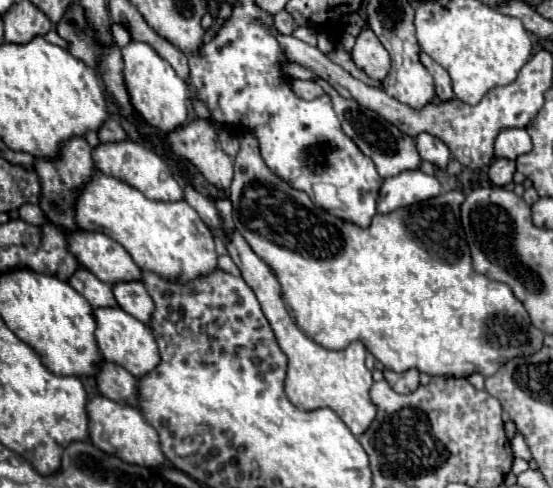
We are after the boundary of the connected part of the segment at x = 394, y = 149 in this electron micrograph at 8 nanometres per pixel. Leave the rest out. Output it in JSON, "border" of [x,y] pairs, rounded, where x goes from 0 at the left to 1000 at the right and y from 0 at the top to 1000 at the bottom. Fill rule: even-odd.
{"border":[[[575,158],[571,170],[579,170],[582,182],[600,199],[600,215],[618,252],[622,273],[651,301],[651,309],[662,322],[669,322],[676,330],[676,338],[691,363],[712,363],[734,346],[759,342],[759,318],[752,309],[752,293],[745,281],[738,281],[734,273],[723,273],[723,264],[716,264],[716,256],[709,256],[705,248],[694,248],[694,240],[687,240],[684,232],[673,232],[673,223],[658,223],[655,215],[644,215],[644,207],[629,207],[626,199],[615,199],[615,191],[608,191],[608,182],[600,174],[593,174],[593,166]]]}

